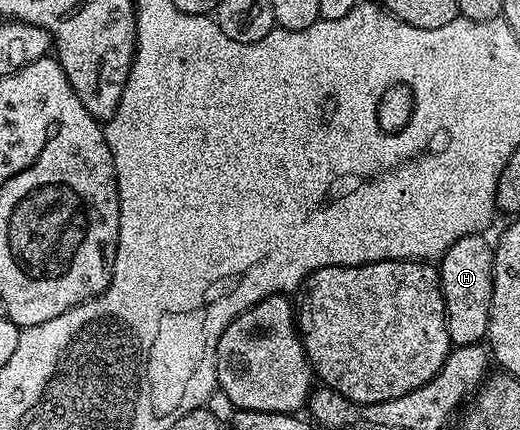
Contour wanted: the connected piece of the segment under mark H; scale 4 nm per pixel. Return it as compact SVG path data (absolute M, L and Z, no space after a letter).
M484 234L458 238L458 242L454 242L454 246L450 246L438 260L446 330L449 341L457 348L481 343L488 335L494 263L494 248L490 240L488 244L488 238Z

